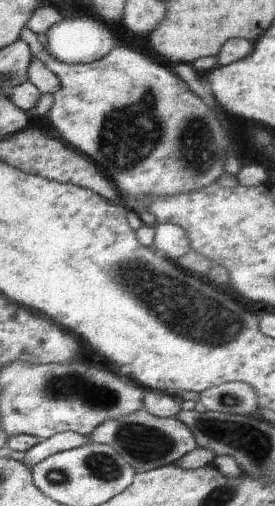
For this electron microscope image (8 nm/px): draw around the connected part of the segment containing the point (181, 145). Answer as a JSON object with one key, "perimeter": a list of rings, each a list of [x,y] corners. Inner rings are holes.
{"perimeter":[[[26,26],[21,29],[19,38],[25,41],[30,48],[31,57],[37,57],[42,60],[42,63],[60,79],[59,91],[53,93],[54,103],[49,109],[47,116],[52,122],[52,125],[59,131],[62,141],[68,144],[72,149],[86,156],[90,161],[94,162],[102,171],[102,173],[118,188],[118,191],[123,196],[139,198],[142,196],[171,196],[176,194],[185,194],[191,191],[204,189],[210,184],[213,184],[224,173],[224,163],[228,147],[236,149],[234,139],[230,137],[230,129],[224,123],[226,118],[218,116],[210,107],[206,106],[199,97],[197,97],[178,75],[169,70],[168,67],[152,61],[142,53],[130,49],[120,43],[114,46],[104,57],[97,59],[89,64],[69,64],[61,62],[54,56],[51,56],[45,47],[37,40],[37,33],[30,31]]]}

